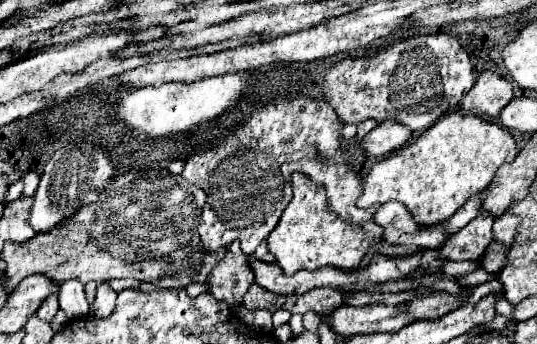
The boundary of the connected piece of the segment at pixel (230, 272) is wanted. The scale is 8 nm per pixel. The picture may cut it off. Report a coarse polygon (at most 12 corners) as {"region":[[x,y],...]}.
{"region":[[239,244],[211,270],[207,290],[241,304],[253,284],[249,256]]}

